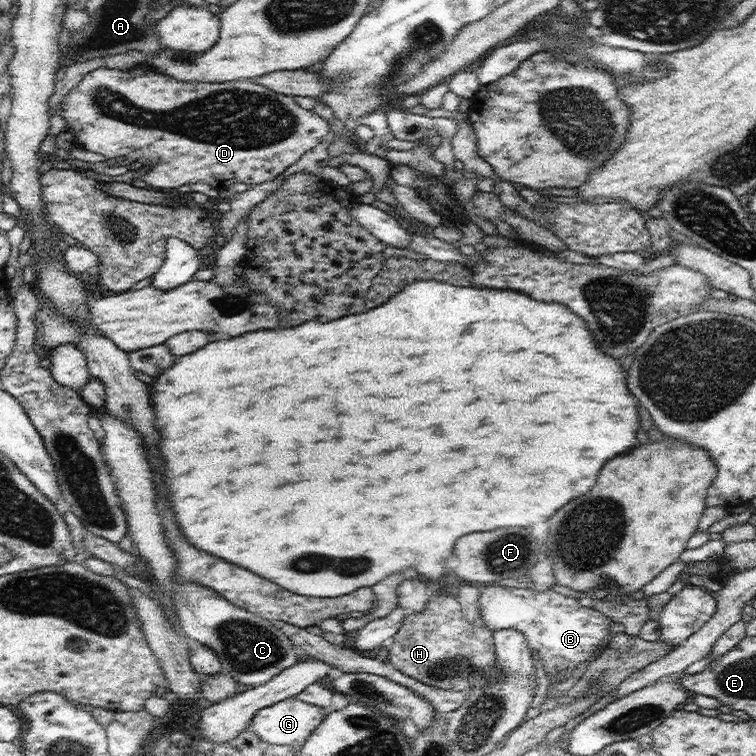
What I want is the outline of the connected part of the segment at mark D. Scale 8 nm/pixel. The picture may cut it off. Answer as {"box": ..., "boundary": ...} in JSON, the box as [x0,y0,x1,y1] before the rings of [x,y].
{"box":[60,64,331,192],"boundary":[[[146,64],[137,65],[127,70],[113,70],[101,67],[89,71],[76,88],[72,87],[70,92],[65,94],[60,108],[62,109],[60,115],[66,120],[66,129],[74,130],[76,146],[80,146],[84,150],[90,150],[90,152],[98,152],[98,154],[102,154],[106,158],[108,158],[108,152],[110,152],[110,158],[128,156],[128,154],[138,152],[138,150],[142,150],[142,154],[148,154],[148,157],[154,154],[154,156],[158,156],[158,164],[156,164],[156,168],[152,168],[151,185],[158,190],[174,192],[183,191],[188,184],[194,182],[205,182],[214,188],[226,188],[231,184],[236,184],[236,182],[245,182],[253,186],[272,180],[282,174],[288,166],[296,164],[300,160],[300,156],[307,150],[314,148],[320,142],[320,138],[326,136],[331,129],[331,126],[313,110],[302,108],[294,100],[294,96],[274,92],[269,88],[256,84],[253,80],[240,79],[226,83],[178,82],[178,80],[174,80],[170,76],[162,76],[162,74],[155,73],[152,69],[148,69]]]}

